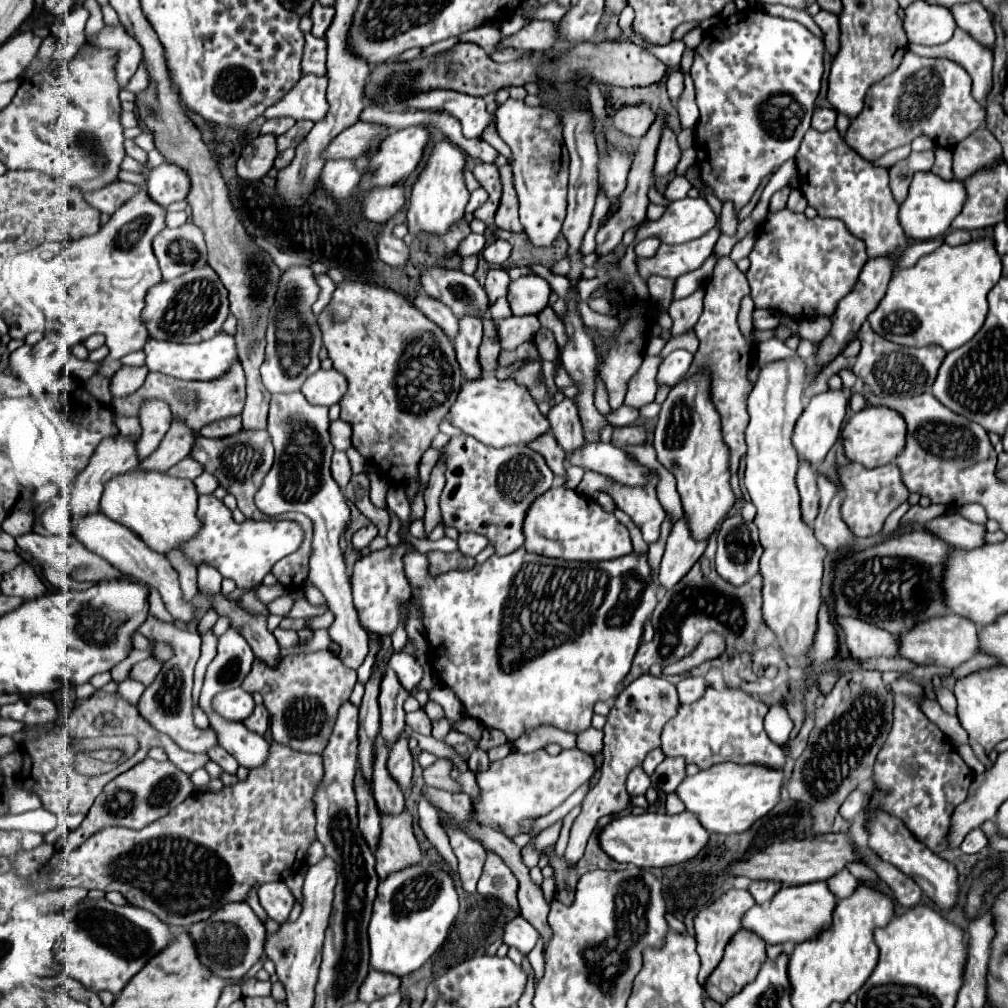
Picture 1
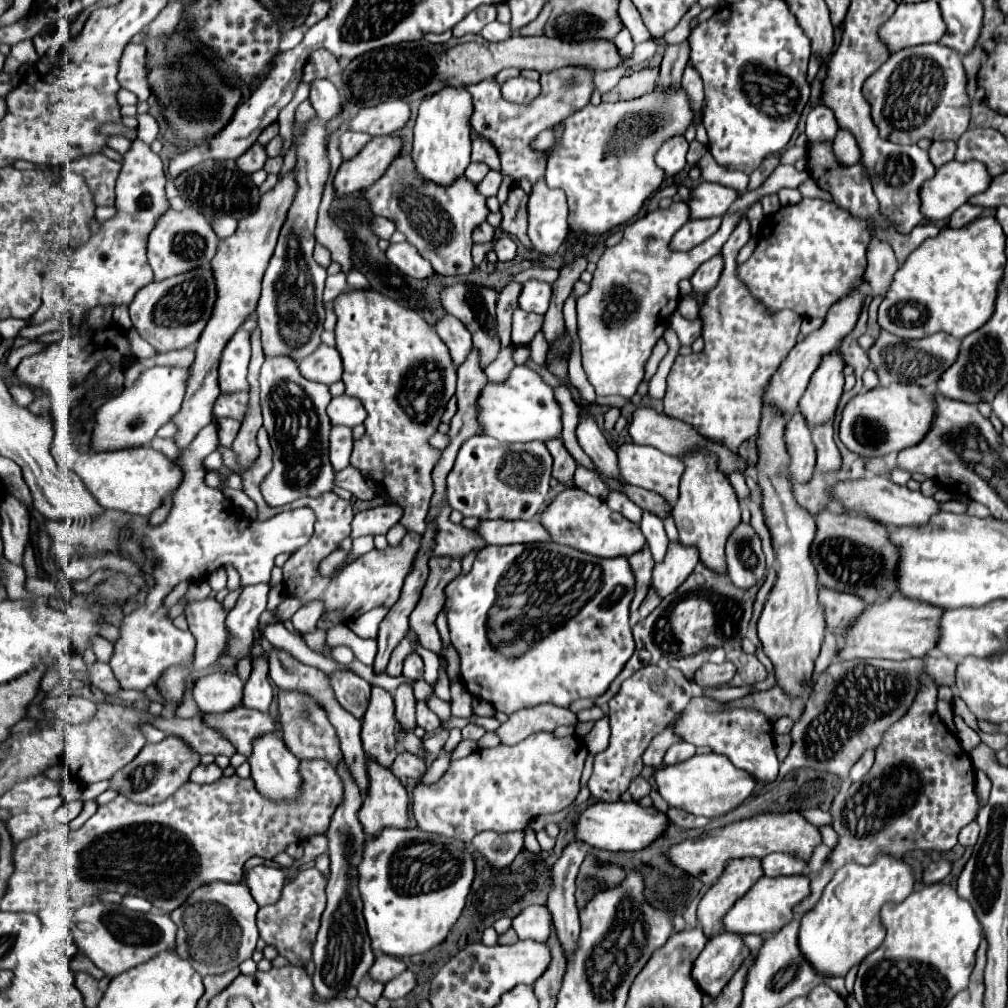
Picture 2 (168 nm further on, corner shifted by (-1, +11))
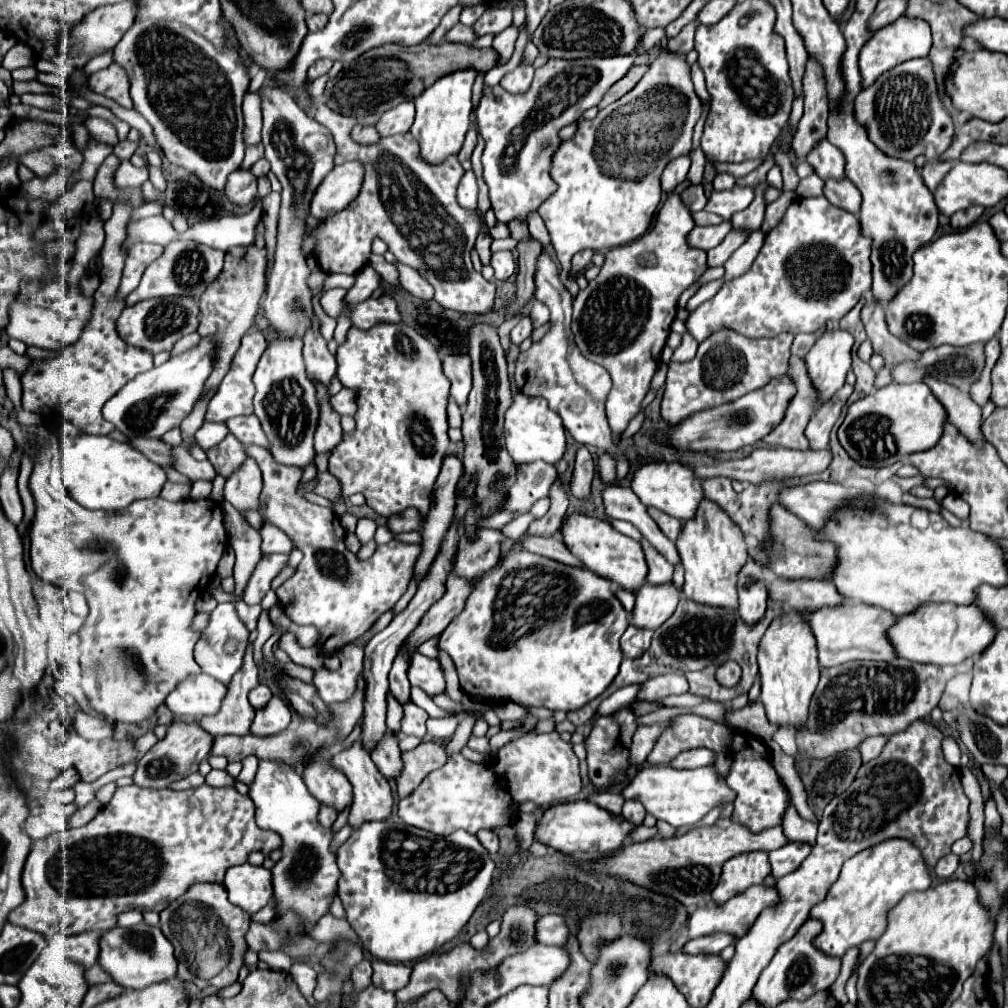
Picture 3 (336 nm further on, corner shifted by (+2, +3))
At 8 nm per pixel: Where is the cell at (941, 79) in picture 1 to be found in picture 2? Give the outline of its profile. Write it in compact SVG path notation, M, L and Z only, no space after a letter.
M939 43L917 45L893 53L863 85L871 103L871 117L879 135L901 145L915 145L919 139L957 141L969 125L969 97L965 93L961 55Z

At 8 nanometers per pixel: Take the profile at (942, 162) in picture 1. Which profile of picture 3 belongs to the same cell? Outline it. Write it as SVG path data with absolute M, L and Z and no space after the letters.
M928 161L922 169L922 177L924 177L924 183L928 185L930 191L934 191L938 187L938 183L942 181L942 177L954 167L952 161Z

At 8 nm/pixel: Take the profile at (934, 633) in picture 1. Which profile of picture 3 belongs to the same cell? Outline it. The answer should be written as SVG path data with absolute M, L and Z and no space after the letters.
M844 603L840 607L824 607L810 615L812 633L818 641L818 661L822 667L836 667L848 661L870 659L870 661L894 661L898 655L894 645L888 641L888 629L898 621L892 613L884 613L884 609L876 609L874 605L864 603Z

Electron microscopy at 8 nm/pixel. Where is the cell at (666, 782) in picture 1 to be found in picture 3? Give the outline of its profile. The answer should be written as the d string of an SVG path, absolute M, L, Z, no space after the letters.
M688 749L680 753L670 765L674 769L698 769L704 765L710 765L714 761L714 753L710 749Z

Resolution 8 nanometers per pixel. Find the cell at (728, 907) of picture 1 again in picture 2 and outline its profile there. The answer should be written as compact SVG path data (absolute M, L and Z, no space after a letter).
M743 857L727 861L727 869L717 879L717 883L703 895L697 917L703 925L707 937L713 937L721 931L723 913L727 913L733 903L747 893L747 889L763 875L761 859Z

